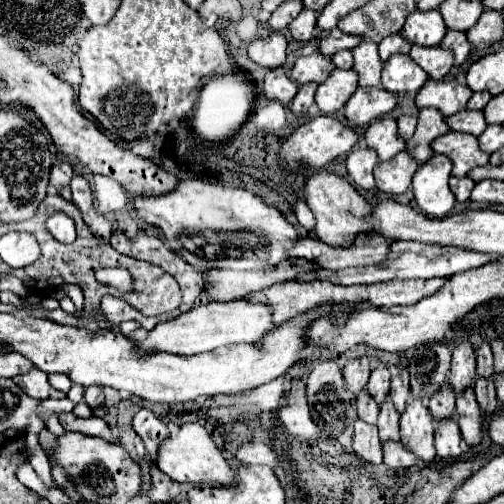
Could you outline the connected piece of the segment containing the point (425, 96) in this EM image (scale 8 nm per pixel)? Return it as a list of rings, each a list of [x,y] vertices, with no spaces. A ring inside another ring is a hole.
[[[429,79],[421,91],[415,97],[417,107],[437,107],[445,117],[461,111],[467,107],[467,101],[471,99],[473,91],[459,83],[457,79],[449,81],[433,81]]]

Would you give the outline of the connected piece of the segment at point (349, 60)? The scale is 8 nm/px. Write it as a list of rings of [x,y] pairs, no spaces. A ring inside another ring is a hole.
[[[343,49],[343,51],[337,51],[333,55],[333,63],[335,67],[339,69],[351,69],[353,67],[353,53],[349,49]]]

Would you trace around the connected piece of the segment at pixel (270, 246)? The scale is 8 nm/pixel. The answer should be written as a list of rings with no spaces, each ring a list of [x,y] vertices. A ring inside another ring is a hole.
[[[185,179],[167,195],[137,195],[133,205],[137,215],[159,227],[171,241],[171,247],[195,267],[245,271],[261,261],[279,263],[299,241],[299,231],[285,219],[285,215],[247,189]],[[245,233],[251,233],[253,237],[245,237]]]

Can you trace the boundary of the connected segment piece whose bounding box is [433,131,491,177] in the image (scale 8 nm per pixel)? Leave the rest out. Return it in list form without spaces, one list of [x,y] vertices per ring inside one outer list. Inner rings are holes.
[[[449,131],[433,141],[433,151],[447,155],[453,161],[453,177],[465,177],[473,167],[489,163],[491,155],[481,151],[477,137]]]

